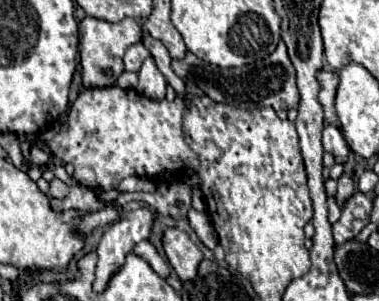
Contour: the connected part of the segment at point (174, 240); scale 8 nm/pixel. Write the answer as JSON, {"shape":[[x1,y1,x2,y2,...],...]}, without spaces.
{"shape":[[169,227,163,235,163,247,165,247,167,259,169,259,171,267,175,269,175,273,179,275,179,279,183,283,195,279,203,253,189,239,189,235,179,231,177,227]]}

